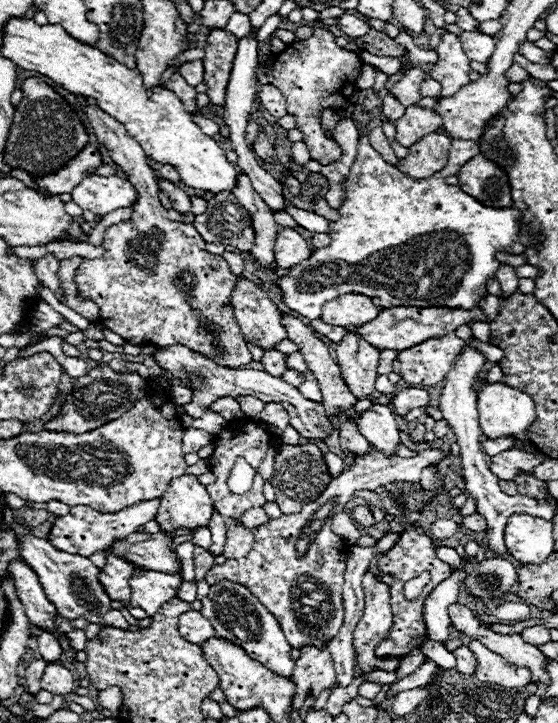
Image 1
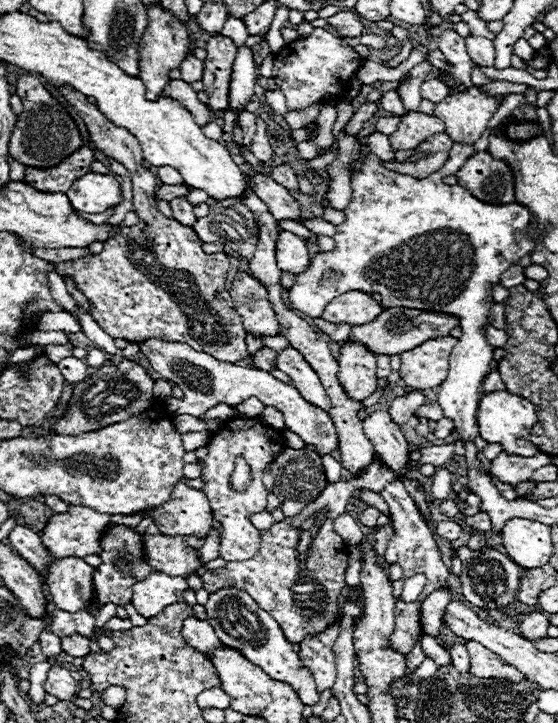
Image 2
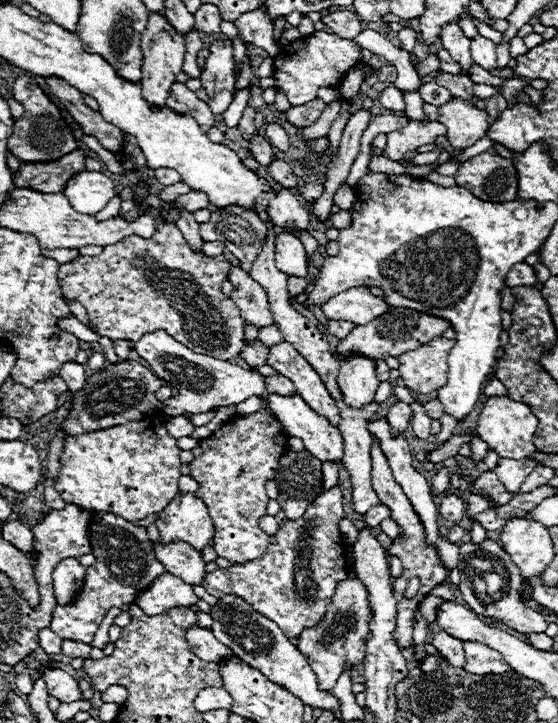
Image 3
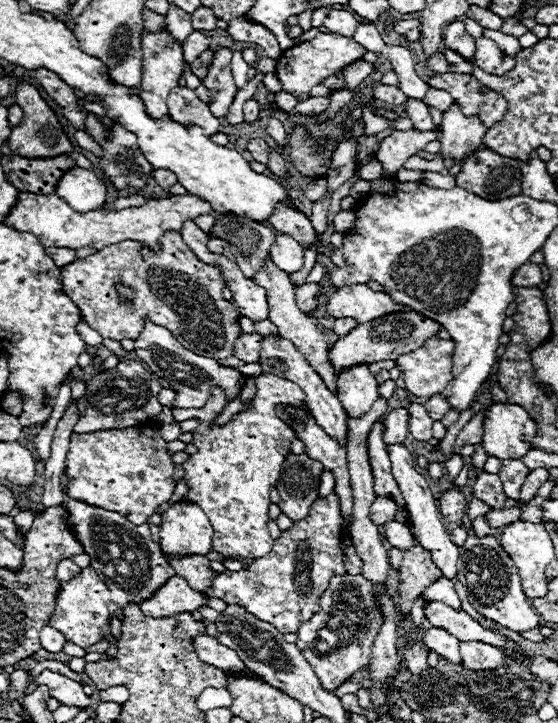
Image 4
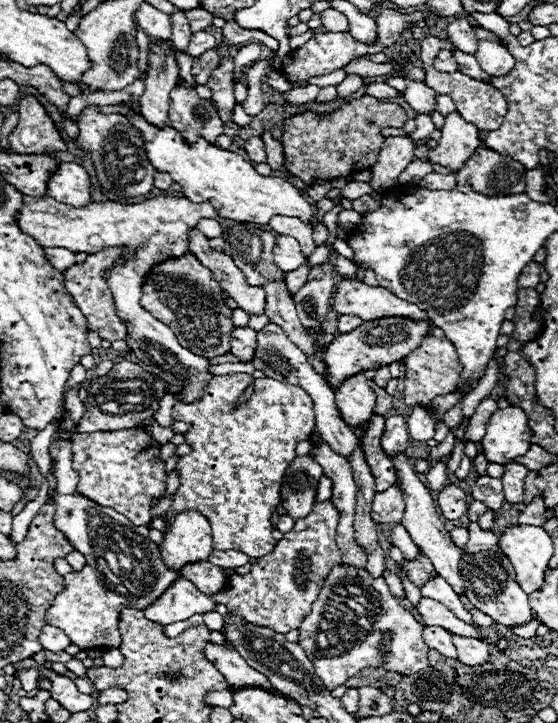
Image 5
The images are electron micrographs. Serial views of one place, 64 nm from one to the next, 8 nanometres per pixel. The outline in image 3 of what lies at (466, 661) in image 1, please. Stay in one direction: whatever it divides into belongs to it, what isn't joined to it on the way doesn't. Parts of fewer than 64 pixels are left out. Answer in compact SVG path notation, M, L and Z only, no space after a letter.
M438 632L430 638L430 642L440 650L440 654L456 668L464 668L466 666L466 654L464 654L464 646L462 640L448 636L446 632Z

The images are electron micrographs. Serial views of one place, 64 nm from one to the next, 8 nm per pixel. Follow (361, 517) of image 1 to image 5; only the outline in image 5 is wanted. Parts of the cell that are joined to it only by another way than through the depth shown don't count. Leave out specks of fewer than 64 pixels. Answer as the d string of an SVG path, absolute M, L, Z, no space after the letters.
M398 484L374 496L374 502L372 502L374 522L392 524L392 522L400 522L402 516L404 516L404 498Z

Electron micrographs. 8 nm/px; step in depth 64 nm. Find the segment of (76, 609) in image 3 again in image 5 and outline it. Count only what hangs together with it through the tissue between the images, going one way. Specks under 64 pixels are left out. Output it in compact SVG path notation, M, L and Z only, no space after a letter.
M58 434L54 436L54 442L50 446L50 456L58 462L56 464L56 496L54 496L54 504L56 504L56 516L54 516L54 524L58 526L58 530L62 530L62 534L70 540L70 544L86 556L86 566L80 572L68 574L64 578L66 586L64 590L56 596L52 608L46 612L46 622L50 626L58 626L72 644L84 648L118 648L120 646L120 632L118 632L118 616L124 608L138 608L144 610L146 606L150 606L158 596L164 594L164 590L178 578L178 572L170 570L160 556L160 546L156 542L150 540L148 536L148 526L134 526L128 518L124 518L122 514L118 514L116 510L104 508L96 502L90 502L88 498L76 494L76 486L78 486L78 474L72 470L72 454L70 454L70 440L62 442L58 440Z

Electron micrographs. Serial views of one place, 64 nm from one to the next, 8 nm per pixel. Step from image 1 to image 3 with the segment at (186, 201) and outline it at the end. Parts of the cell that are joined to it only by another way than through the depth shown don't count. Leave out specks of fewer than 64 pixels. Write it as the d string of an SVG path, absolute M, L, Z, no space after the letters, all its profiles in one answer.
M180 212L180 218L178 218L178 228L182 230L182 234L186 236L186 240L190 242L190 246L194 250L200 250L202 246L202 238L200 238L200 232L198 232L198 222L194 220L194 214L190 212Z

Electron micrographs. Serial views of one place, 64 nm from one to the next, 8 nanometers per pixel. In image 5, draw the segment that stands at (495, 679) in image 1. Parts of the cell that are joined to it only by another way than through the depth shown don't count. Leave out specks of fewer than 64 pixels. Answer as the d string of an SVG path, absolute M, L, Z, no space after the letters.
M454 636L454 646L458 650L458 660L466 666L482 666L490 660L490 648L486 642L480 642L476 638L460 638Z

